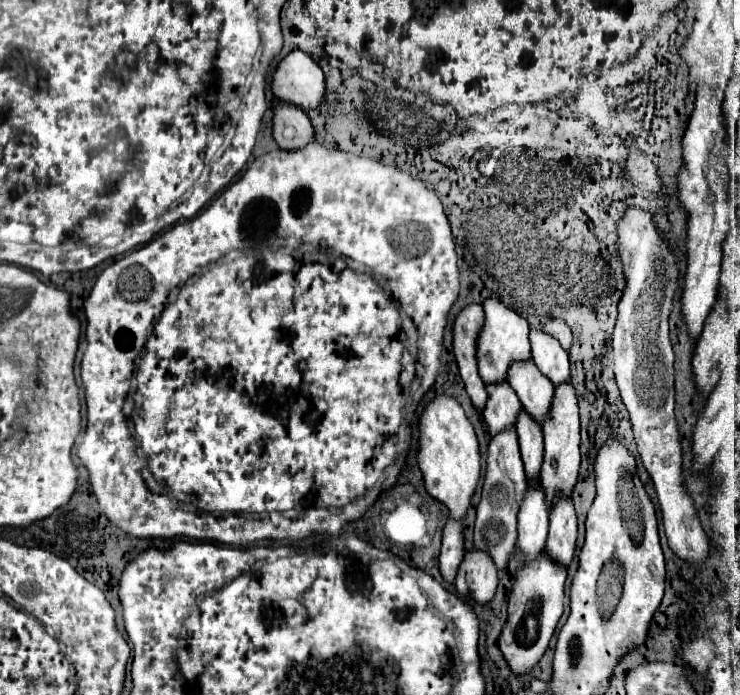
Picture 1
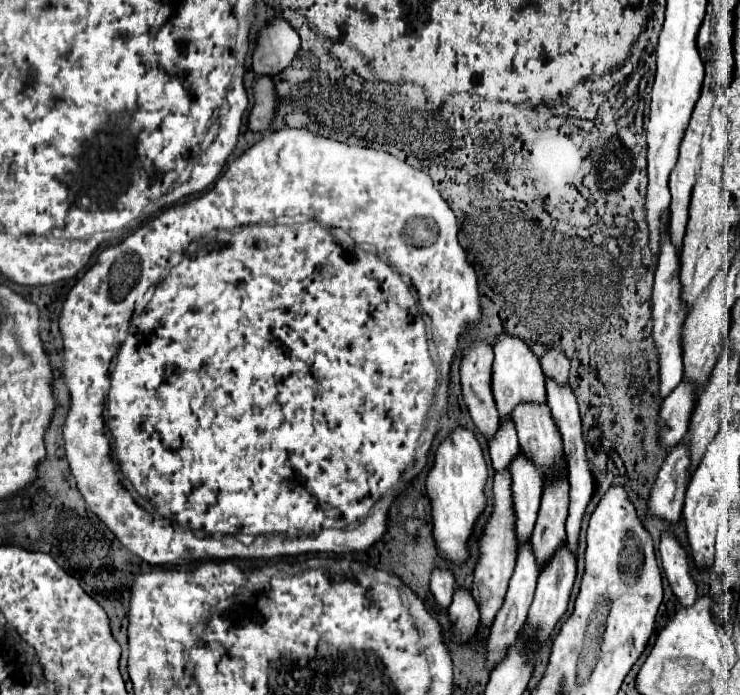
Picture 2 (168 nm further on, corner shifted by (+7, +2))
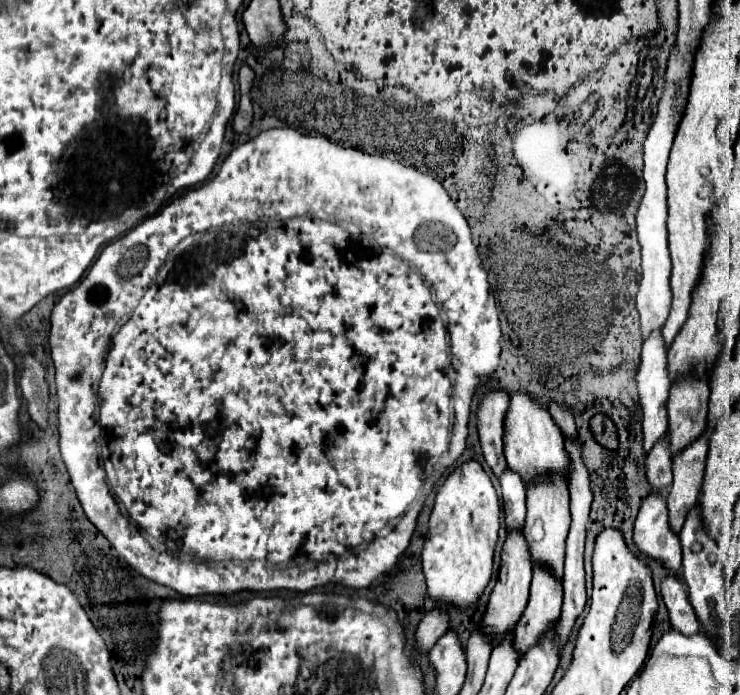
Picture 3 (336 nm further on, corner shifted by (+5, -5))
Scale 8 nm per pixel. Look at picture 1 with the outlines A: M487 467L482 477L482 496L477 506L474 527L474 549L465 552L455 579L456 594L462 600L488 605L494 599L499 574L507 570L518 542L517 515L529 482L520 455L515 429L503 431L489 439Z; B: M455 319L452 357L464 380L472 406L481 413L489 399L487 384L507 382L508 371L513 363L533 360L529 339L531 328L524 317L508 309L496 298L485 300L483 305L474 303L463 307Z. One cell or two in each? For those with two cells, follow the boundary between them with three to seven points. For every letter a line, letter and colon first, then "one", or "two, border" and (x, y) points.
A: two, border (475, 548), (483, 550), (489, 556), (498, 572)
B: two, border (483, 305), (483, 326), (476, 337), (476, 365), (480, 377), (487, 383)

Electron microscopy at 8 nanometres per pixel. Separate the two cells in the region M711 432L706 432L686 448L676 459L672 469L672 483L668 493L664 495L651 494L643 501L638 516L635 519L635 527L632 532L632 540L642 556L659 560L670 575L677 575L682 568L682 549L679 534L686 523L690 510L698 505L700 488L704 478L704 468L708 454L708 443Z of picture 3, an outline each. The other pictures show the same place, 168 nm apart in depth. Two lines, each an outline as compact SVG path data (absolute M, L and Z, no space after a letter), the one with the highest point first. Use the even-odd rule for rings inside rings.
M706 432L686 448L676 459L672 469L672 483L666 493L668 527L679 535L686 523L690 510L698 505L700 488L708 454L711 432Z
M649 495L634 523L632 540L638 552L659 560L670 575L677 575L682 568L682 549L679 536L668 527L666 495Z

